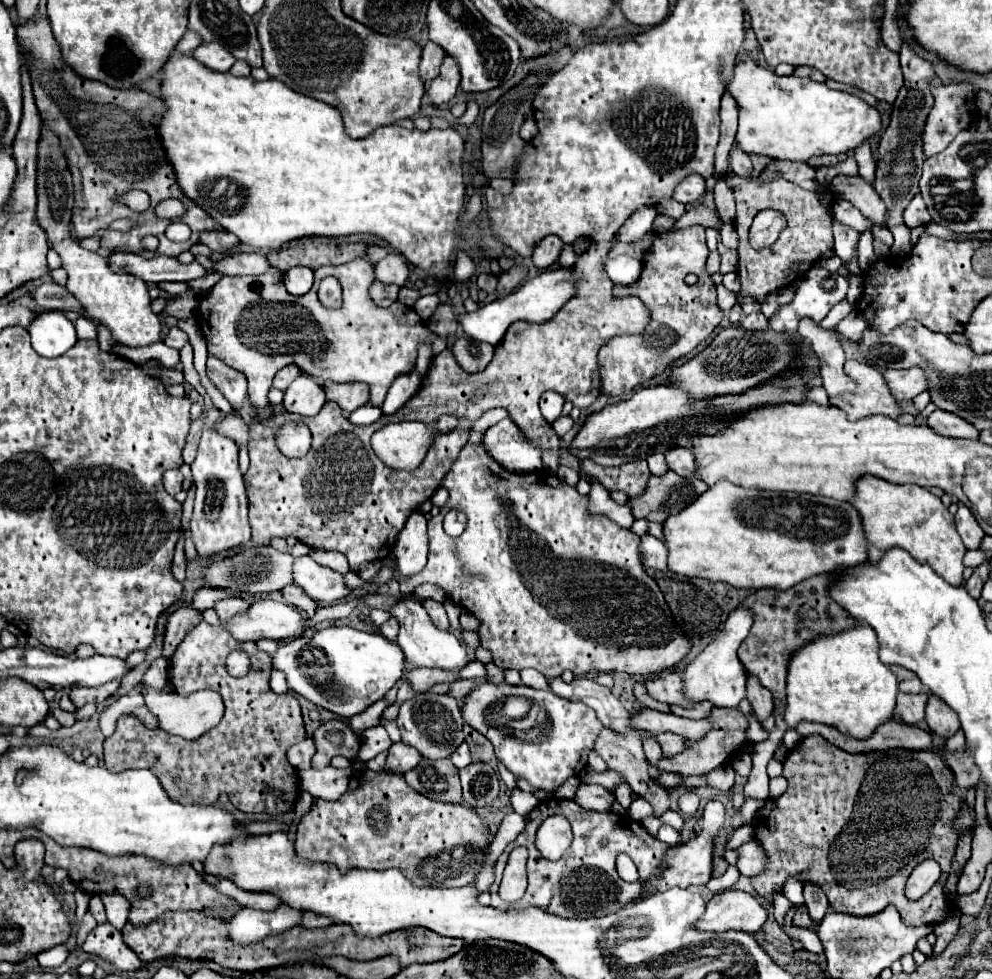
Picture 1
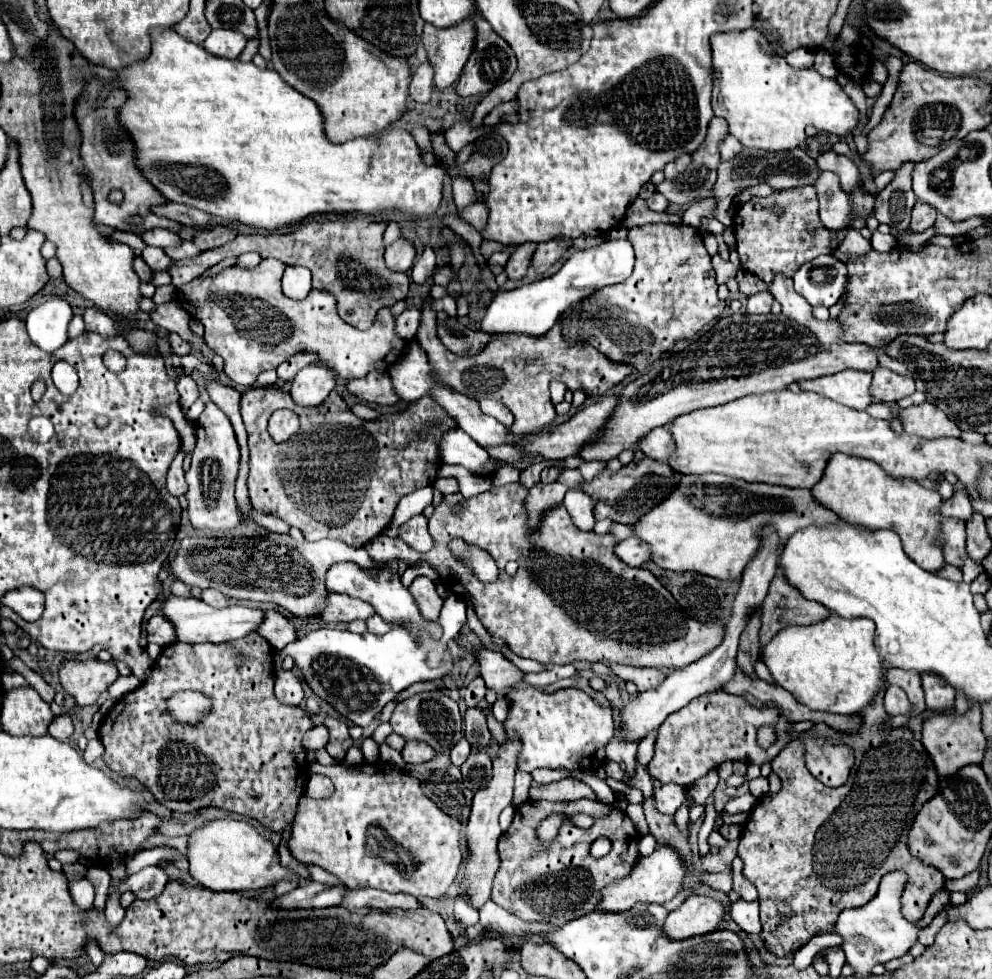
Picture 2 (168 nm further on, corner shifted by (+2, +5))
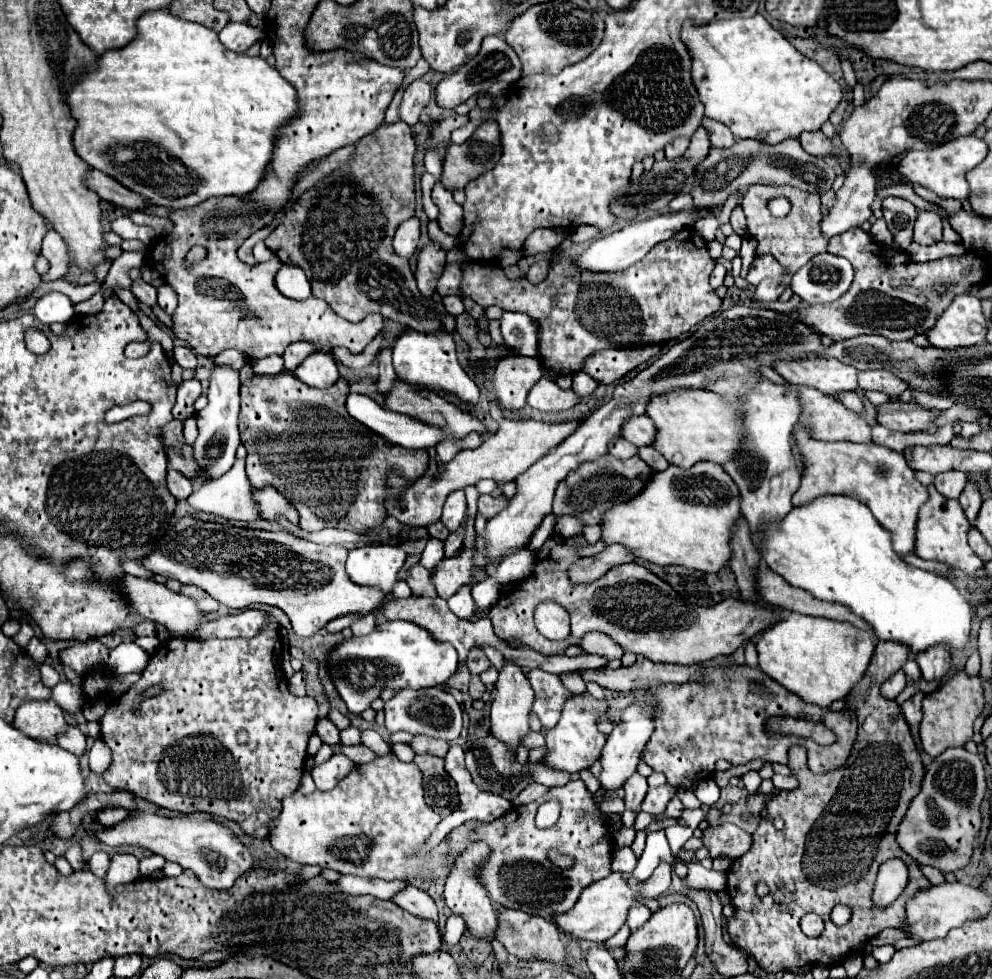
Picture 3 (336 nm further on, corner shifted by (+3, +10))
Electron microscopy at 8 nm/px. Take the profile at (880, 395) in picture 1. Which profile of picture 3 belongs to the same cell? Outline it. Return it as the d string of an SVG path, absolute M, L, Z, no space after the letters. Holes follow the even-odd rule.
M809 356L805 360L777 362L775 370L791 384L811 386L825 394L853 392L859 388L857 370L839 360L821 360Z

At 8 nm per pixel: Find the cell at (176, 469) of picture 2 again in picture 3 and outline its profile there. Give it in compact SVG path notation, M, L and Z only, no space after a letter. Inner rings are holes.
M169 470L167 472L167 488L177 500L185 500L193 492L193 480L183 476L181 472Z

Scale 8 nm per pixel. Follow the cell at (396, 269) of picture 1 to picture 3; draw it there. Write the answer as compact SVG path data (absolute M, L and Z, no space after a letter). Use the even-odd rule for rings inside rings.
M409 218L403 224L399 224L395 236L393 236L393 250L401 258L411 258L419 244L419 220Z

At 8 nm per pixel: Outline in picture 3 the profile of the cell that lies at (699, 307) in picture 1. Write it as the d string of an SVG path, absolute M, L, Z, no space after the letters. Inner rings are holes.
M683 228L675 232L669 240L655 244L647 256L617 274L581 272L573 268L573 258L563 258L553 262L549 276L539 284L531 284L527 278L509 280L503 270L495 264L471 264L463 270L461 290L465 296L473 298L479 306L487 308L491 304L503 310L527 312L539 322L539 358L541 364L553 370L557 376L575 374L581 370L583 360L595 350L605 348L639 348L651 344L665 344L681 334L689 332L703 318L717 314L721 310L721 298L709 284L709 276L715 268L715 260L709 256L707 242L695 228Z

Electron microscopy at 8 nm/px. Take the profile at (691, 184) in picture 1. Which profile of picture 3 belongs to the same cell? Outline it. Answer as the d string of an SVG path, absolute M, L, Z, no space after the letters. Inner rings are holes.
M675 138L671 144L665 146L665 158L667 160L679 158L687 150L687 146L689 146L689 140L687 138Z

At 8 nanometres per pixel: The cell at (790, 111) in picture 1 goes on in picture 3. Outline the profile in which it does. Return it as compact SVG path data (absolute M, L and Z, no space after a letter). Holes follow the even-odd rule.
M761 14L753 18L733 18L711 22L705 26L685 24L681 32L693 56L693 82L705 106L705 116L723 122L735 138L755 138L767 144L779 144L787 138L797 138L805 130L819 130L837 110L843 90L829 72L817 62L799 54Z

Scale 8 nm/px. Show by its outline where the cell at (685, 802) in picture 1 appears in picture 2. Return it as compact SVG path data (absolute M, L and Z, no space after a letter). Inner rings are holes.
M666 783L660 789L654 789L654 803L660 813L670 813L674 815L678 807L684 803L686 789L680 789L680 785Z

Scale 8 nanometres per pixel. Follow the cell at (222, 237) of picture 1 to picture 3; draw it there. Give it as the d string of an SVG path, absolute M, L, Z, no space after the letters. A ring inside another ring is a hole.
M99 170L89 172L85 182L93 192L99 194L101 200L107 200L115 206L121 206L121 208L127 208L127 210L143 210L143 208L153 206L149 200L143 200L141 196L137 196L137 192L123 188L123 184L119 184L117 180L113 180L111 176L107 176Z

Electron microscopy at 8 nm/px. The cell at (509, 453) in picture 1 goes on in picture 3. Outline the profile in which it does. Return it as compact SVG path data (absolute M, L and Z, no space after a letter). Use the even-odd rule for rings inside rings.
M415 330L403 332L393 346L393 368L397 372L397 378L411 384L411 386L423 386L429 390L441 390L449 392L467 406L479 404L479 388L469 378L469 374L461 368L457 354L455 354L455 342L453 336L437 332L437 334L423 334Z

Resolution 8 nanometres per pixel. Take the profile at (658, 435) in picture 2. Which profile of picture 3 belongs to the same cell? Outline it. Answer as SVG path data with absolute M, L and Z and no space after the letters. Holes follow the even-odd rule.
M633 416L623 424L623 438L635 446L651 446L657 428L649 416Z

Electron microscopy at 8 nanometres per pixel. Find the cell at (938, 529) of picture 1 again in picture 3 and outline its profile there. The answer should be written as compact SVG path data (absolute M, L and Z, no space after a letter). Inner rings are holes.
M805 428L795 432L797 448L805 460L801 486L793 496L793 506L805 506L819 496L851 496L863 502L877 522L893 534L893 548L899 556L913 554L919 508L929 500L929 490L917 482L915 472L903 454L877 444L825 442L809 436Z

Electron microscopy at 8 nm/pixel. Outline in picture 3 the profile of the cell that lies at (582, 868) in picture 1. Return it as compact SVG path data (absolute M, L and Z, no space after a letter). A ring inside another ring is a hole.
M571 780L565 786L551 788L539 800L533 800L523 806L513 806L499 820L473 826L471 822L455 828L449 836L449 862L455 862L455 856L465 850L467 840L483 840L491 846L493 854L487 866L481 870L481 880L487 886L489 896L495 904L501 904L511 910L523 910L527 914L543 916L555 920L555 916L569 912L579 900L583 888L609 876L611 860L615 852L611 828L603 822L599 804L595 802L591 790L581 780ZM557 798L561 802L561 816L551 828L537 828L535 814L543 802ZM585 810L583 818L577 818L577 812ZM549 850L559 850L573 858L573 866L559 868L549 860Z

